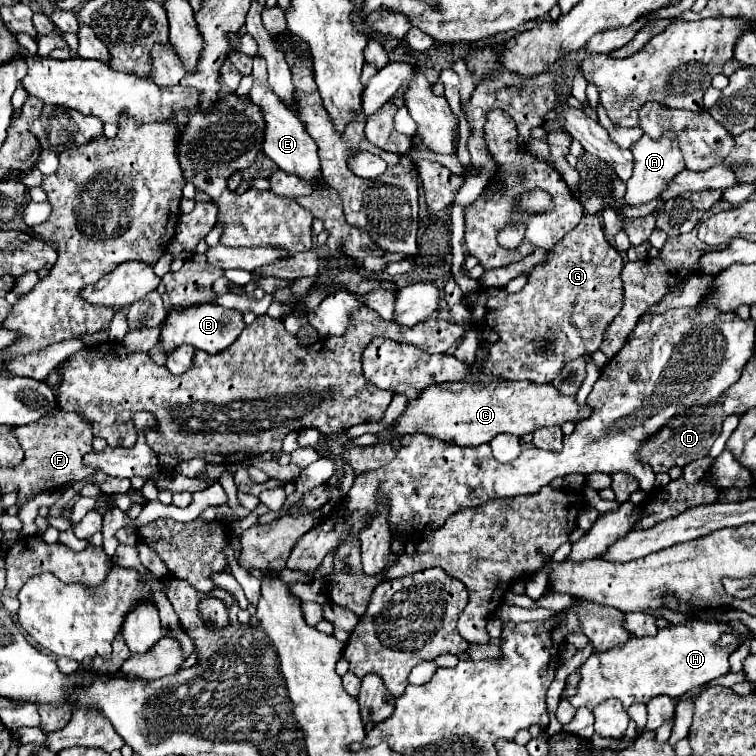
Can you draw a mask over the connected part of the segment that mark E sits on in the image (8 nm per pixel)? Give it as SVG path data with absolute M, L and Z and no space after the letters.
M254 57L254 87L250 89L248 97L252 99L252 103L260 105L264 109L264 119L266 119L266 135L264 135L264 145L262 151L286 173L290 175L298 175L300 179L316 185L316 189L326 189L326 181L322 177L322 167L320 167L320 157L318 157L318 147L314 143L314 139L308 135L304 123L286 109L286 105L272 93L272 89L268 89L266 83L266 65L262 57Z

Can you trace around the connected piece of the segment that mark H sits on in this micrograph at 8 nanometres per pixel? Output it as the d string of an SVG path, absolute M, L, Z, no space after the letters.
M692 619L686 625L672 625L660 629L656 637L632 637L624 649L610 649L590 655L580 667L580 681L576 683L576 695L568 701L574 707L588 707L590 711L606 699L620 699L624 709L634 703L648 703L652 697L670 695L682 697L684 693L706 685L708 681L728 673L728 655L732 647L716 647L714 641L720 633L728 631L726 623Z

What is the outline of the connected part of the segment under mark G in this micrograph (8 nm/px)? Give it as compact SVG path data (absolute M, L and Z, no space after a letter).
M584 215L584 221L580 221L572 233L566 233L564 239L552 247L548 261L532 271L526 287L520 293L506 293L504 289L480 289L478 293L464 297L462 301L472 309L472 317L476 319L480 313L482 323L494 329L500 337L494 345L490 345L488 359L482 363L484 371L512 381L528 379L534 383L550 383L560 375L560 369L566 363L578 359L584 353L598 351L606 327L622 309L622 265L620 253L604 237L600 217Z

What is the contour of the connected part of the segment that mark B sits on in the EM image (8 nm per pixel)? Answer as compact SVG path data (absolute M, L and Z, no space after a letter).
M194 305L194 307L172 311L166 315L160 337L158 337L158 345L162 347L164 353L172 353L182 343L186 343L216 355L216 353L222 353L226 347L230 347L236 341L236 337L242 333L242 329L244 329L244 321L240 311L226 309L220 305Z

